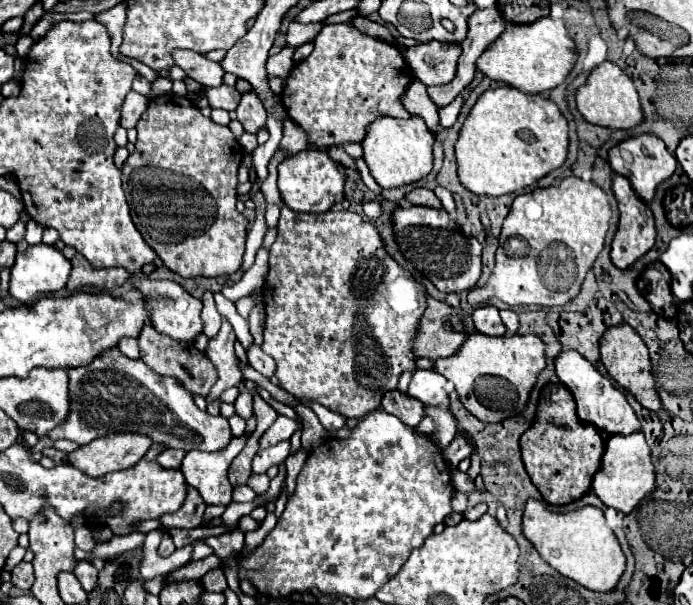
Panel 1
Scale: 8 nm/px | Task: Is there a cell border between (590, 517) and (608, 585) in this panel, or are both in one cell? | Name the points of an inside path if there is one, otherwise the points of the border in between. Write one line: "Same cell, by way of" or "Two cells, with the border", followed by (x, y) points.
Same cell, by way of (598, 551)

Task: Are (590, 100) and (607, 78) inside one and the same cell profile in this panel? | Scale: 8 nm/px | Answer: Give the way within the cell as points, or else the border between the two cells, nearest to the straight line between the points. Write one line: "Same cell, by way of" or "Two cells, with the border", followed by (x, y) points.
Same cell, by way of (602, 91)

